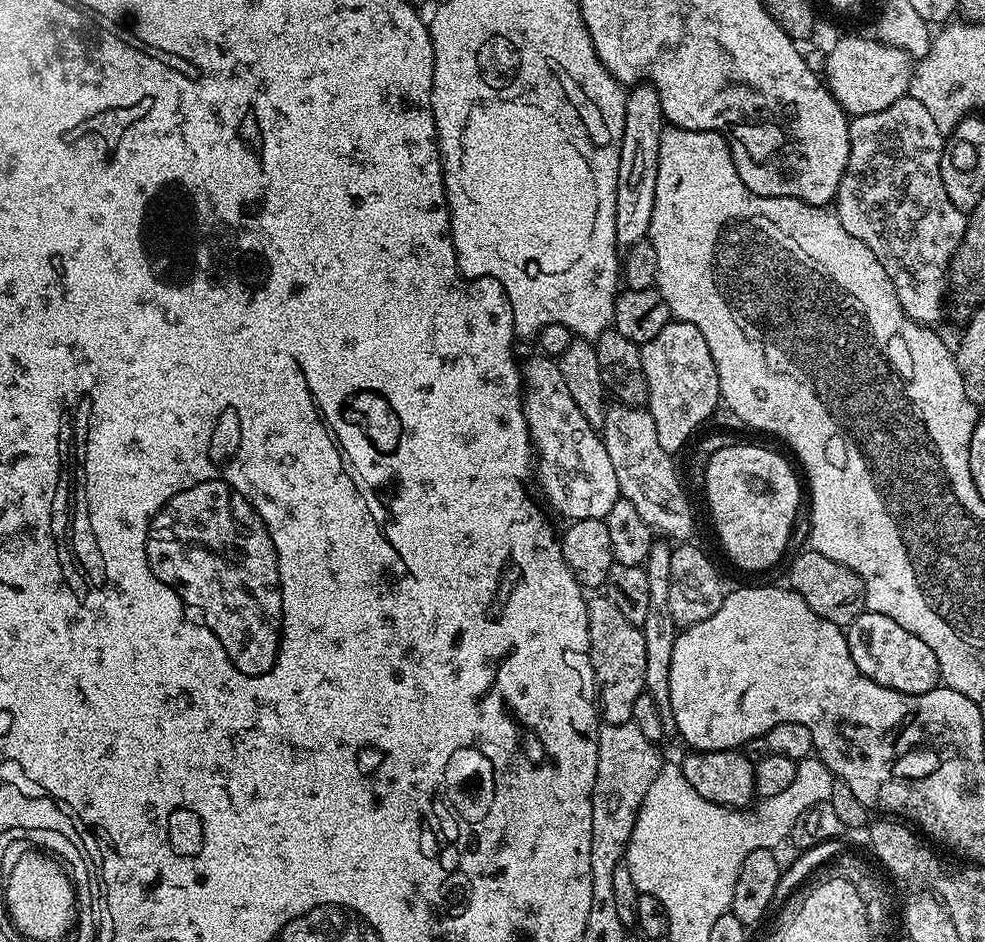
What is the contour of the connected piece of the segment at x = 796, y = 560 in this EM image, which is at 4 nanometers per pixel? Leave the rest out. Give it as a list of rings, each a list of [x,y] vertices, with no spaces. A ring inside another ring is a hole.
[[[800,550],[795,555],[788,568],[786,584],[804,599],[814,614],[826,618],[826,622],[847,626],[866,611],[864,583],[856,571],[811,550]]]

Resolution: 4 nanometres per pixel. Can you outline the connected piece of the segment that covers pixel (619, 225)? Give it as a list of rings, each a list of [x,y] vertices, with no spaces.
[[[645,82],[627,89],[624,97],[626,118],[620,143],[618,162],[618,190],[614,210],[614,234],[617,245],[627,250],[634,242],[645,239],[654,218],[654,190],[658,182],[658,150],[666,121],[662,114],[662,102],[651,84]]]

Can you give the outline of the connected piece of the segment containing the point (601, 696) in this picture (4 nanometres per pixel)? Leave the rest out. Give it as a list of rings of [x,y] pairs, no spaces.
[[[596,594],[588,600],[588,653],[592,659],[592,673],[596,679],[596,690],[598,693],[598,716],[604,724],[627,724],[632,719],[632,711],[634,710],[634,702],[638,702],[638,698],[645,695],[646,689],[646,638],[644,637],[644,629],[641,625],[632,624],[622,613],[618,611],[618,606],[614,606],[614,602],[610,602],[610,598],[603,594]]]

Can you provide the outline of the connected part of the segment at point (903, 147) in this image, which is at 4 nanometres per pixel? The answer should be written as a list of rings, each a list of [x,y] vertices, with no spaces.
[[[909,94],[894,106],[886,106],[886,110],[851,117],[848,141],[850,154],[834,201],[836,217],[854,238],[866,242],[866,246],[874,250],[874,258],[878,258],[882,270],[886,270],[896,287],[900,305],[907,316],[918,324],[935,325],[940,316],[940,295],[946,292],[948,264],[968,225],[968,216],[950,202],[950,194],[946,194],[946,186],[942,186],[945,133],[934,126],[934,118],[930,118],[926,106]]]

